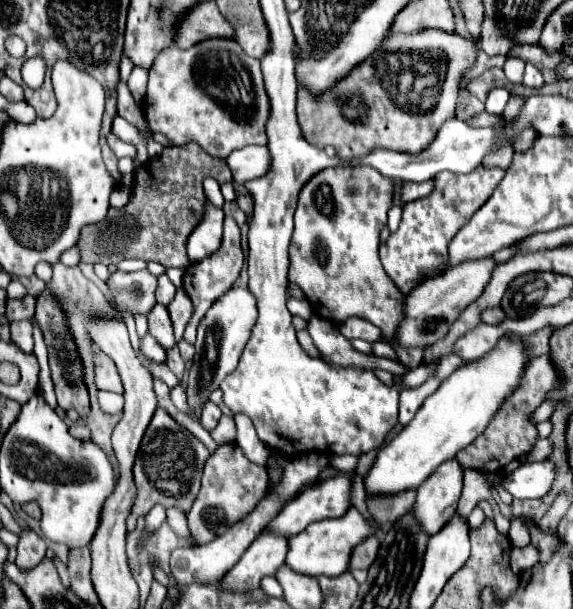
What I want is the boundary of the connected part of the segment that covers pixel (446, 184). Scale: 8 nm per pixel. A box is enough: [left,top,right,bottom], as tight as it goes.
[381,165,503,295]

